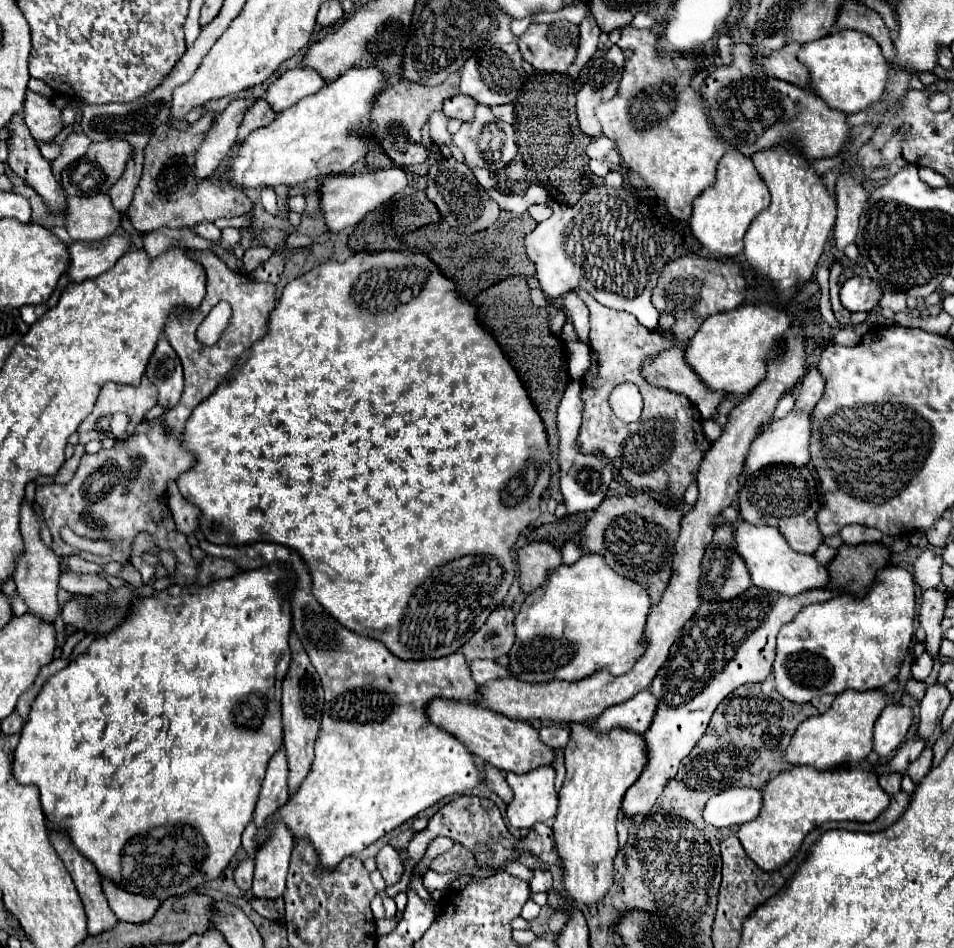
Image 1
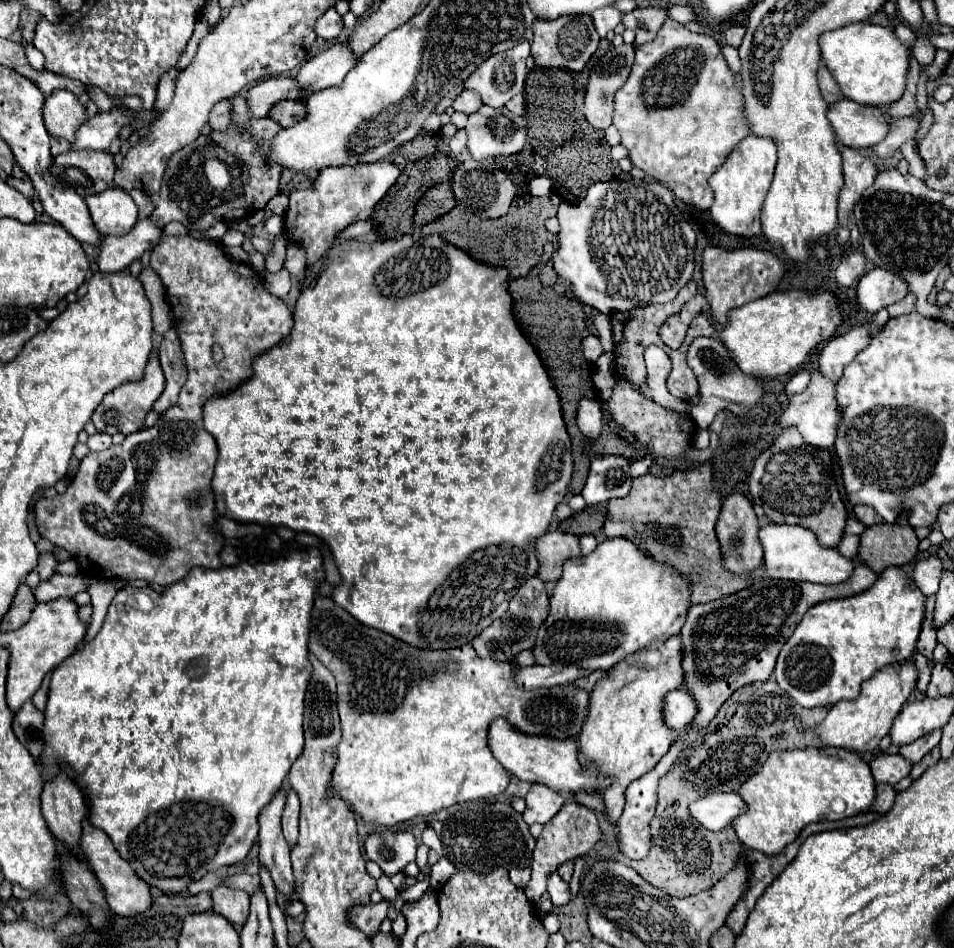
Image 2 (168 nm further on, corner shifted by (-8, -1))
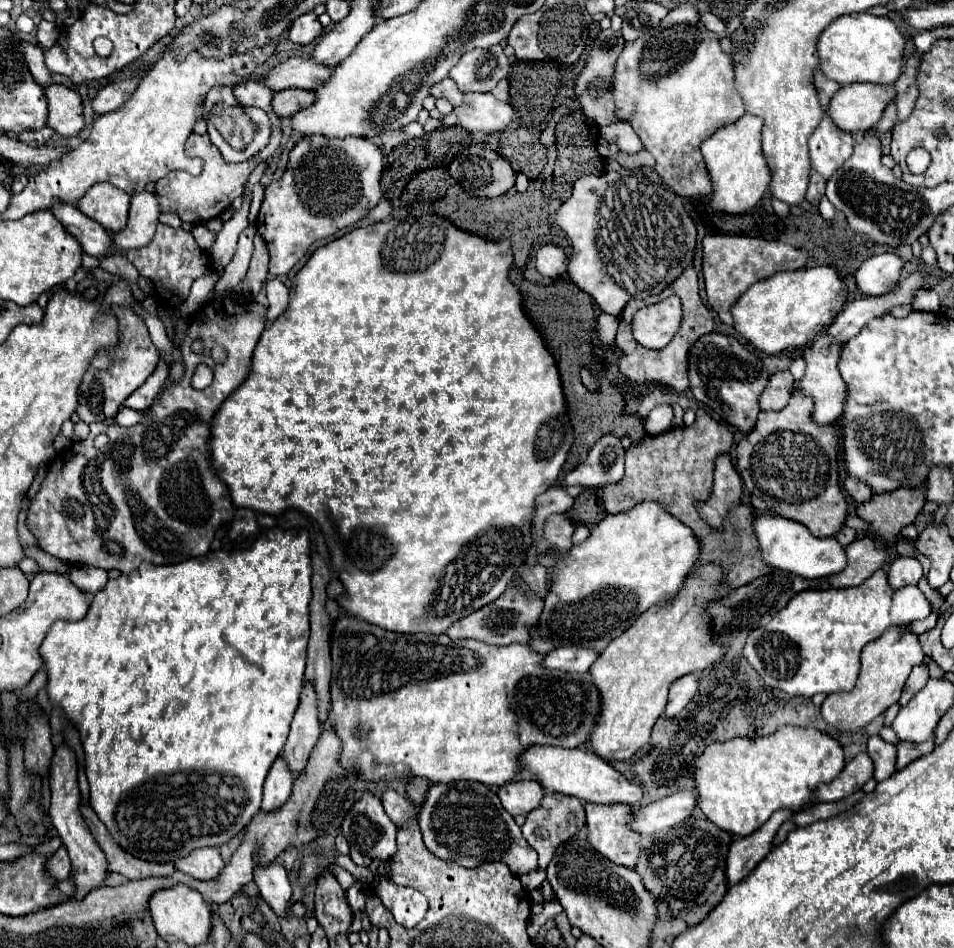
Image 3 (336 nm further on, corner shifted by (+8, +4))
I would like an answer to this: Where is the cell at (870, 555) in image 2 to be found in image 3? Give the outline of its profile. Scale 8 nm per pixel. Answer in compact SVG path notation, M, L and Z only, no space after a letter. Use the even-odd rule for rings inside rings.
M900 486L892 492L872 494L870 500L858 506L858 516L870 522L870 534L876 534L882 542L894 544L904 526L912 524L920 514L926 494L926 486Z

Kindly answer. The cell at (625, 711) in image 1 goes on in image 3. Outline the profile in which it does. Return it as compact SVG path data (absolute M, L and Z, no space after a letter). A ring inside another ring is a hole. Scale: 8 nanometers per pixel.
M692 672L692 674L686 674L686 676L678 678L672 684L672 688L670 688L670 696L668 696L668 704L666 704L666 714L668 716L680 714L686 708L686 704L694 698L698 686L700 686L700 674L698 672Z

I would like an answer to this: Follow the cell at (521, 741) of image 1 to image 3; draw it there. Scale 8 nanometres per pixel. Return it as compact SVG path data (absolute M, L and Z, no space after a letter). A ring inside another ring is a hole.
M534 746L522 756L522 766L538 776L538 782L550 792L568 794L582 802L594 804L628 804L636 806L644 798L644 790L634 782L628 782L618 770L606 764L594 752L582 748L556 748L556 746Z

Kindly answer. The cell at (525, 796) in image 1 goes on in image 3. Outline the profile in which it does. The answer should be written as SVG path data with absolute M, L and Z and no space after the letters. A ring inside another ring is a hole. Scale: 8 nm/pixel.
M520 780L520 782L508 782L498 788L498 798L512 816L528 814L540 804L540 798L544 796L540 782L536 780Z

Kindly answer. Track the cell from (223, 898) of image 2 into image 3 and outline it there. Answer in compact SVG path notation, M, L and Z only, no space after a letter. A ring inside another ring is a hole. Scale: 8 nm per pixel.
M196 848L186 858L174 860L174 866L198 880L210 880L220 874L224 868L224 860L220 858L218 848Z

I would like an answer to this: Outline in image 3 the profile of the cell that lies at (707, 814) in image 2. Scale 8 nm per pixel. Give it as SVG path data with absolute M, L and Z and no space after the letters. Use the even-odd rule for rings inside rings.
M680 792L634 810L630 828L638 834L658 834L684 822L696 806L694 792Z

